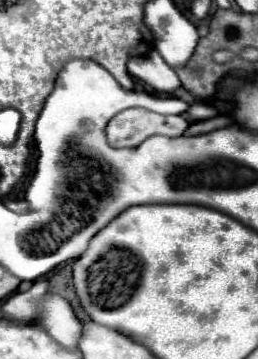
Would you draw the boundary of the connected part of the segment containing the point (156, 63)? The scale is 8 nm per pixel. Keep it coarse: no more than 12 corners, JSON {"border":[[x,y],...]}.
{"border":[[156,49],[128,59],[128,73],[160,93],[180,87]]}

